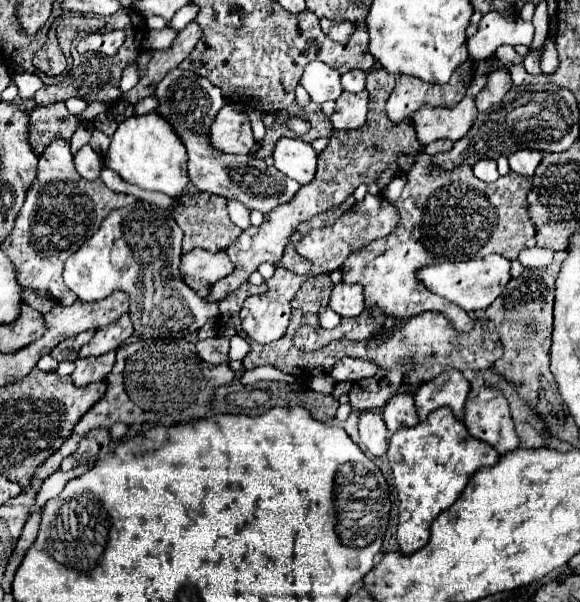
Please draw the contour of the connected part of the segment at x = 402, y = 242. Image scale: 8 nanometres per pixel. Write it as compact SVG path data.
M424 152L412 164L406 180L400 198L394 202L400 214L398 230L350 254L342 266L344 282L362 284L366 306L382 306L388 316L410 318L426 310L436 310L448 318L454 330L470 332L476 318L452 302L438 300L438 296L424 288L416 272L422 266L462 262L486 254L502 254L508 260L516 260L522 248L536 246L534 224L526 212L530 178L512 172L512 178L498 178L488 184L472 174L472 166L462 164L454 170L444 170L432 164Z

